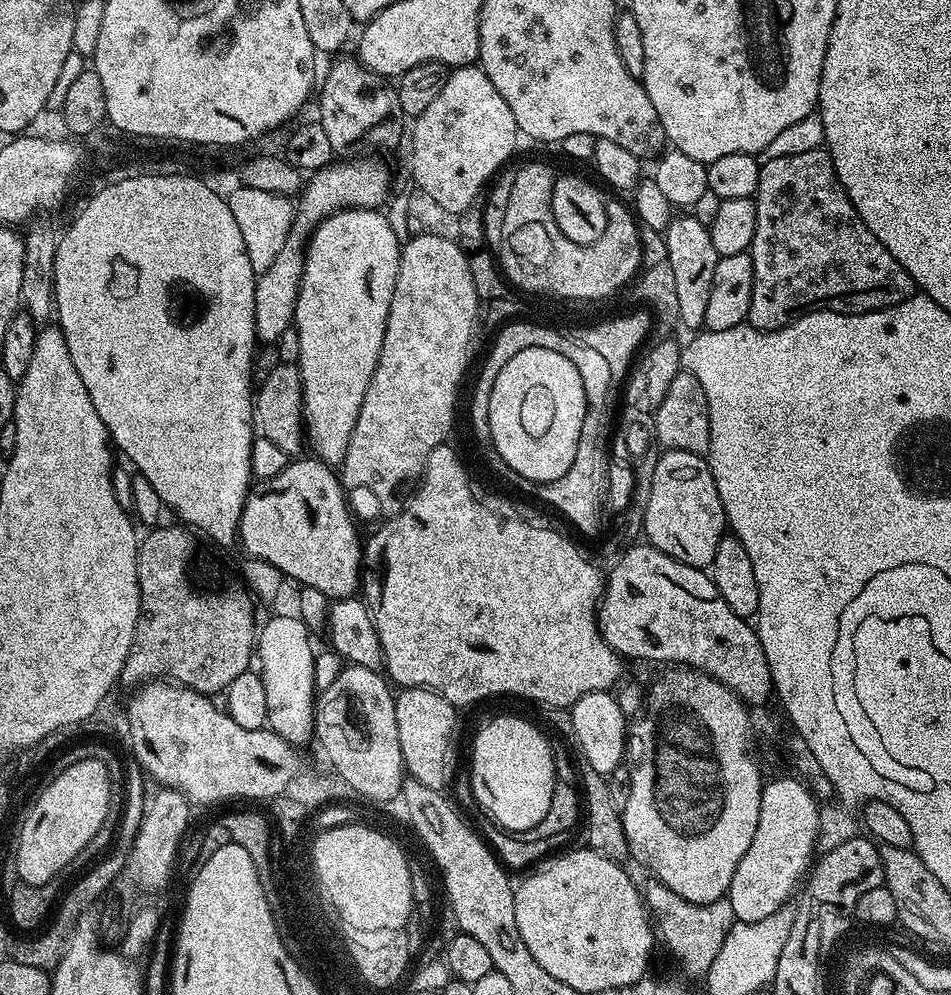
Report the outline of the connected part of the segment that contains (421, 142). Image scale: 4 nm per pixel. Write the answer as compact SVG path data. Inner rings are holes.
M465 66L453 68L447 73L445 85L435 95L434 102L411 121L410 140L411 136L412 184L430 194L443 209L459 214L477 203L489 181L507 165L504 163L507 162L508 155L516 148L518 129L514 122L514 114L510 114L510 106L506 106L502 94L494 90L494 82L486 78L479 66Z

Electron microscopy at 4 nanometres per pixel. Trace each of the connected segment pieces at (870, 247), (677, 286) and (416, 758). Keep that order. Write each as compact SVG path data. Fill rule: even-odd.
M821 146L814 150L806 150L806 154L786 154L786 158L764 160L760 166L754 199L756 213L758 214L758 226L754 230L754 238L750 249L752 261L754 262L754 294L752 295L747 318L747 323L751 324L752 327L763 332L773 332L779 328L785 328L787 324L794 323L799 316L821 310L846 312L848 314L877 312L883 308L892 308L896 304L901 304L903 300L909 300L914 295L914 285L908 271L901 266L898 258L894 258L894 254L890 254L890 250L886 250L886 246L882 246L882 242L878 242L878 238L866 226L866 222L862 222L858 210L854 210L850 198L844 192L843 186L840 185L840 179L836 177L836 171L827 148Z
M694 214L677 215L668 228L663 231L666 244L667 263L674 270L674 294L678 294L679 323L691 330L704 328L706 305L710 299L710 285L714 282L714 266L718 266L720 257L714 250L714 242L710 242L708 225L698 222Z
M405 688L395 693L398 742L404 759L404 771L411 779L430 786L430 790L445 787L448 776L448 747L456 728L457 709L432 688Z

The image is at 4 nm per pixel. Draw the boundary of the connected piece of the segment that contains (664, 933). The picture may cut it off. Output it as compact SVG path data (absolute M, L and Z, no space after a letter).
M647 875L646 880L641 881L640 889L644 898L645 907L649 911L649 915L653 921L655 931L660 934L667 946L670 948L673 956L676 958L681 972L688 978L705 977L710 966L712 966L716 956L724 945L724 940L728 936L731 928L736 923L736 915L733 906L727 897L715 900L712 903L694 904L687 903L684 898L678 894L674 894L667 886L653 875Z

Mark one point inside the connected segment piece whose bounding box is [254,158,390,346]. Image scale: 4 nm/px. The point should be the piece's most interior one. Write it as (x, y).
(352, 182)

